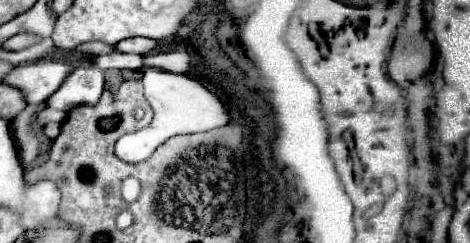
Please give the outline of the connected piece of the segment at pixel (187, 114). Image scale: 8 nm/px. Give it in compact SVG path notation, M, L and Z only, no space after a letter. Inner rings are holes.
M145 68L143 88L145 88L145 98L149 100L155 116L147 128L125 134L117 140L115 152L125 162L147 160L155 152L155 148L159 148L171 136L209 132L213 128L221 128L221 126L229 124L229 112L227 112L225 104L213 92L209 92L199 80L193 80L183 74L163 72L157 68Z

